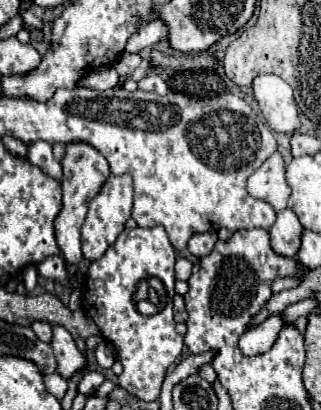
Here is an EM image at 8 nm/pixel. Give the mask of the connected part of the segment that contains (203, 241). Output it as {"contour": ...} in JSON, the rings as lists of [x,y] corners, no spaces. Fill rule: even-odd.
{"contour":[[[204,232],[204,234],[196,234],[188,240],[188,250],[196,256],[196,258],[202,258],[202,256],[208,256],[208,252],[212,252],[214,244],[216,244],[216,234],[214,232]]]}

